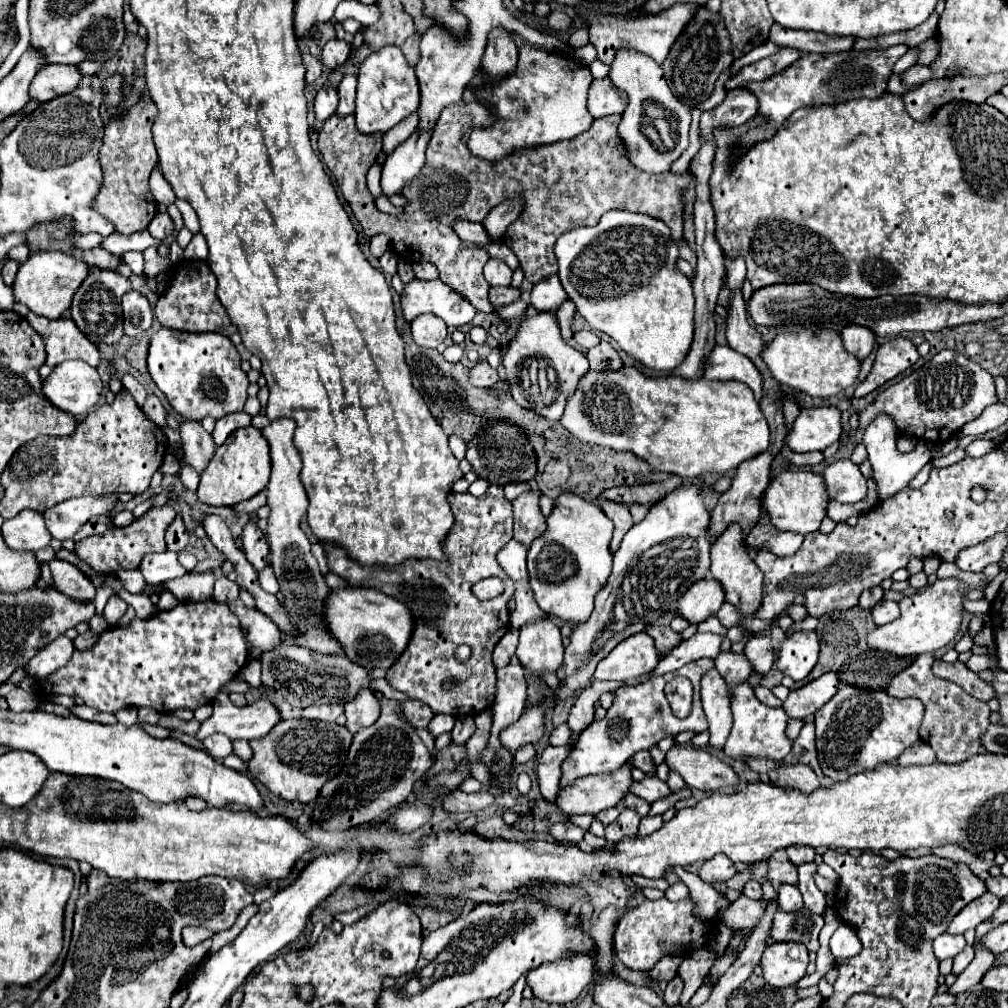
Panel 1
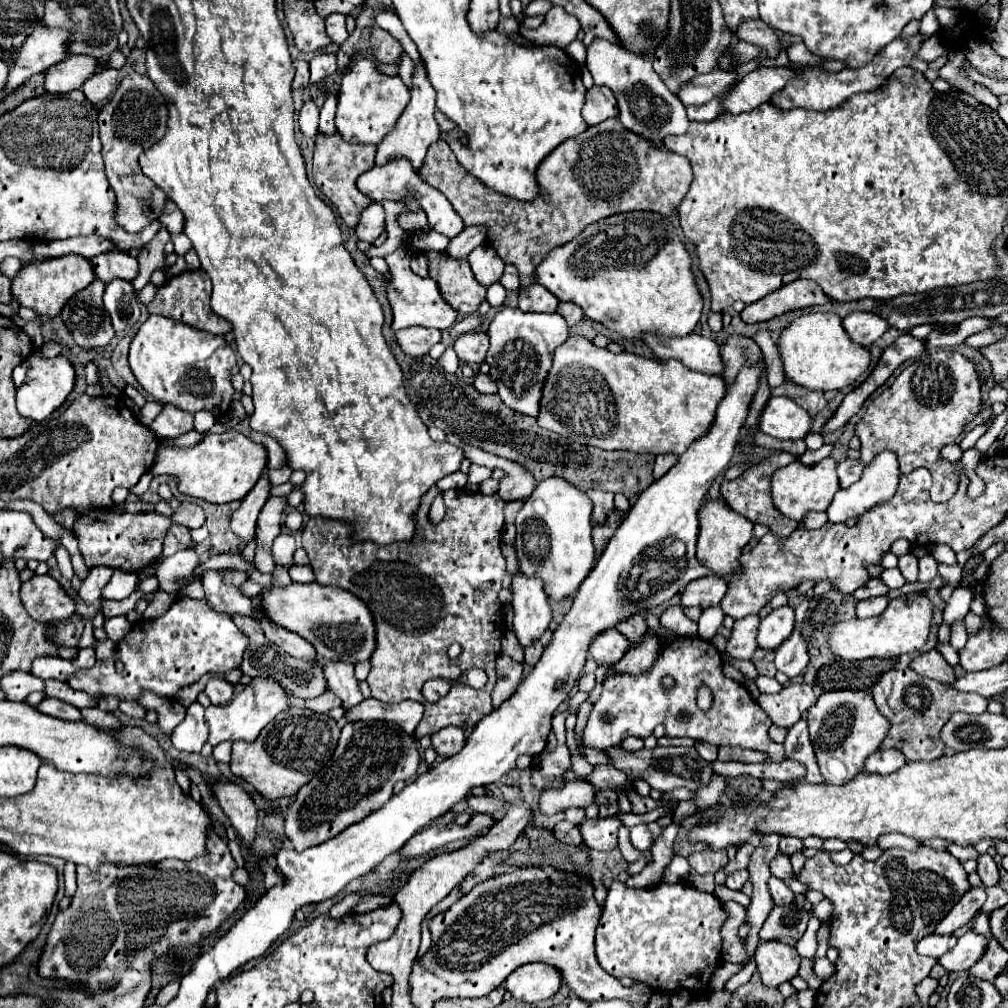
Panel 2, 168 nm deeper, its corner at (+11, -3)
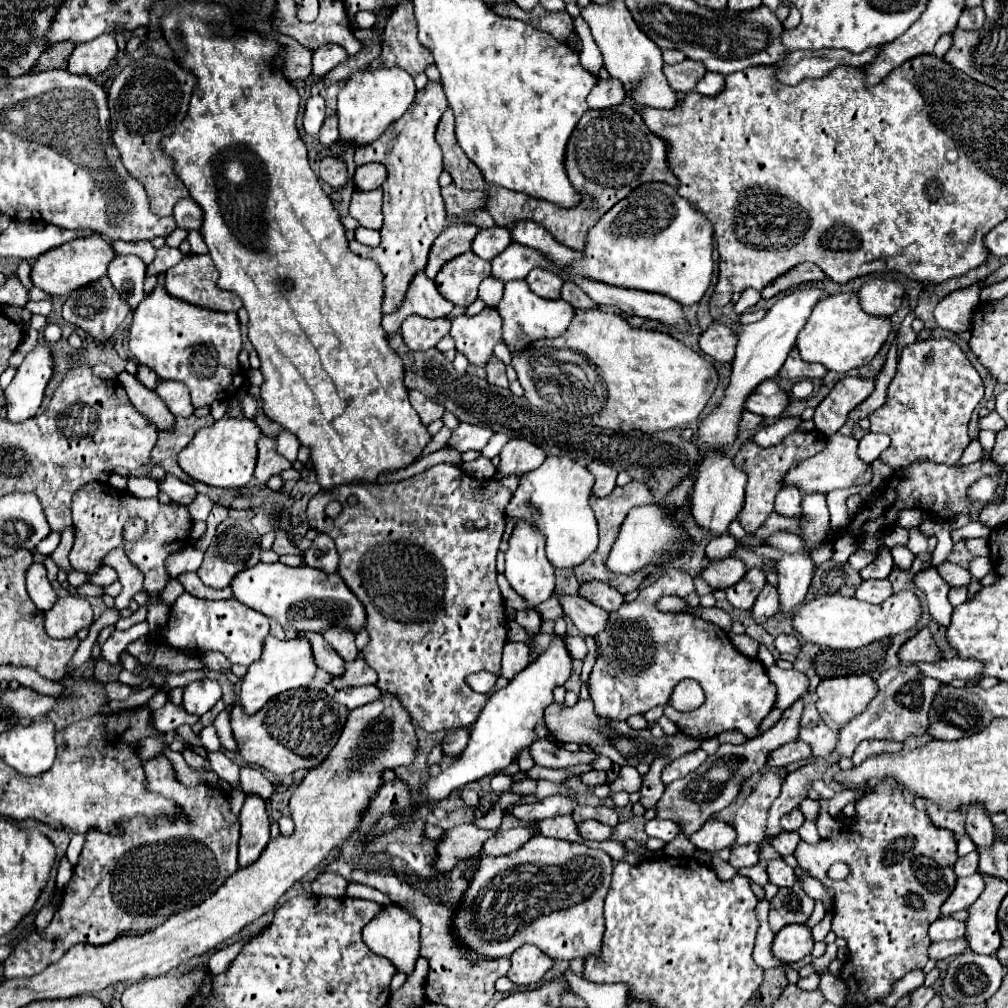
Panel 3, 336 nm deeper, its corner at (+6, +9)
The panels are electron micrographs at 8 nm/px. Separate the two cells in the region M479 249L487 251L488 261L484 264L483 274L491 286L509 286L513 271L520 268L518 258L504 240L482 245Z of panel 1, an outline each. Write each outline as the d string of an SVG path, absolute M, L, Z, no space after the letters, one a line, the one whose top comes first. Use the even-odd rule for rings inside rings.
M504 240L499 242L493 242L492 245L482 245L479 249L487 251L487 255L493 258L500 258L501 261L505 261L510 269L516 271L520 268L518 258L510 248L505 244Z
M489 257L483 267L483 274L491 286L509 286L513 277L513 269L500 258Z

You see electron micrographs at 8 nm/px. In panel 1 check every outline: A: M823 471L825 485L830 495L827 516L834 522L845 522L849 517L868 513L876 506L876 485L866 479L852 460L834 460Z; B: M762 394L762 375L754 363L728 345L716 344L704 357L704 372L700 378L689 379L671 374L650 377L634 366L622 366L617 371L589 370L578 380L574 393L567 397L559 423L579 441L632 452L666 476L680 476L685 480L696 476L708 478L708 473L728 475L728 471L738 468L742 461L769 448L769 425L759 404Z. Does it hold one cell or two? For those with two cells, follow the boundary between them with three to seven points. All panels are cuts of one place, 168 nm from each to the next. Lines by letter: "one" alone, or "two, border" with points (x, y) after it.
A: two, border (869, 479), (866, 482), (867, 492), (859, 501), (841, 503), (837, 500), (831, 500)
B: two, border (703, 377), (717, 380), (735, 379), (741, 381), (751, 390), (758, 402)

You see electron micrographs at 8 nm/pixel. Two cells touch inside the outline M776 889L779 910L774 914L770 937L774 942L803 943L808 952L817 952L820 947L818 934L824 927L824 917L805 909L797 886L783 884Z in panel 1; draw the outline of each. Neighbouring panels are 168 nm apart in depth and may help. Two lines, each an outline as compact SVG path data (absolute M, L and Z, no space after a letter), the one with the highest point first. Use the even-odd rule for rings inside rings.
M783 884L776 887L779 910L798 912L803 907L803 897L800 889L794 885Z
M798 909L798 912L778 910L774 914L770 937L774 942L803 943L808 952L818 951L819 933L824 927L824 917L809 912L809 909Z

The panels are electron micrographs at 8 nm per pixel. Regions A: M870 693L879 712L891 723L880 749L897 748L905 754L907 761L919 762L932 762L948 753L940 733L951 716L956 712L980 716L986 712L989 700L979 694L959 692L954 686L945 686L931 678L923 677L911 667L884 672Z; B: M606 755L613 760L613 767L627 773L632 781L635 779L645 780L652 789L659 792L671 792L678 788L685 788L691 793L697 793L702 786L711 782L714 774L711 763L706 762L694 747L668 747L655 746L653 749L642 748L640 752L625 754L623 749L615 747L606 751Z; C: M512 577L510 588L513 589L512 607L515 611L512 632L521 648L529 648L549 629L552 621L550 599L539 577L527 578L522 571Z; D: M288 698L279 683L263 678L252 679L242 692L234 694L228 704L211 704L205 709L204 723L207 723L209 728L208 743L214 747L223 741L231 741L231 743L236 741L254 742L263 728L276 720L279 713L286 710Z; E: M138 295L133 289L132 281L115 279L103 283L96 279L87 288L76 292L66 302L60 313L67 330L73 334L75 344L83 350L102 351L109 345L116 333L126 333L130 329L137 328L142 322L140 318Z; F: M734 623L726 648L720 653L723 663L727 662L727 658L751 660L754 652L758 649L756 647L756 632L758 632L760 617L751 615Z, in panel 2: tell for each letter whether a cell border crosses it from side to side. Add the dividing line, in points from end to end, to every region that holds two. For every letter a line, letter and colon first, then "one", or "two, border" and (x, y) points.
A: one
B: one
C: one
D: one
E: two, border (106, 283), (102, 302), (110, 318), (112, 328), (116, 332)
F: one

